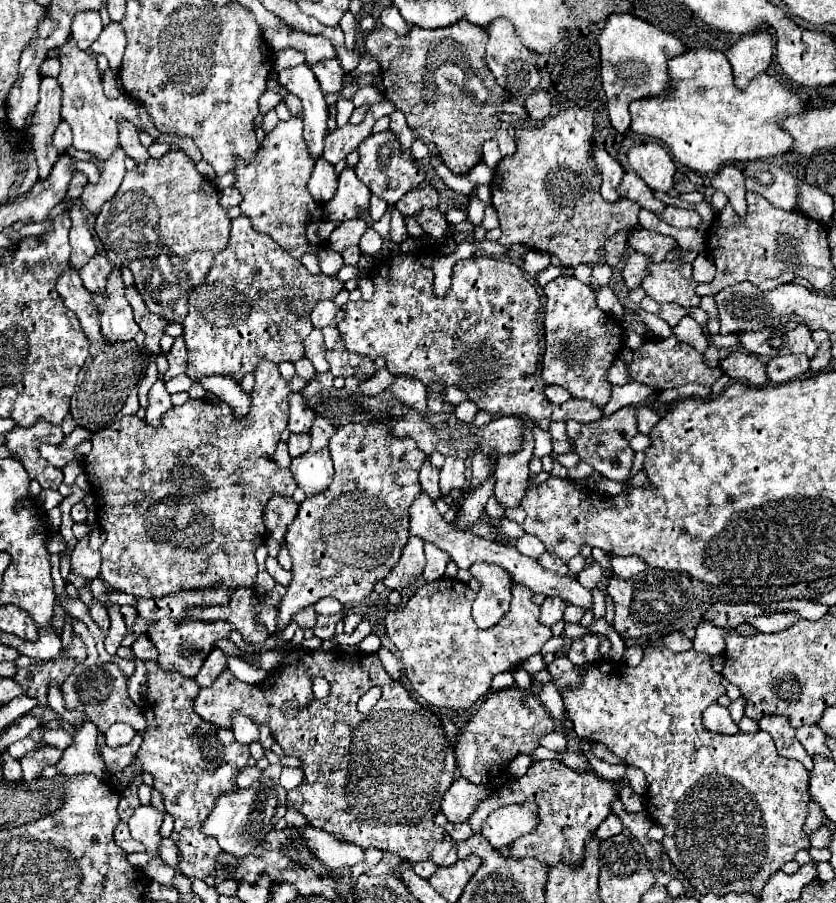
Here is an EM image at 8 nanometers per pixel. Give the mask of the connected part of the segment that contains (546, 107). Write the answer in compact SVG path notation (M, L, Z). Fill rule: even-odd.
M539 89L535 91L527 101L525 101L525 109L529 111L531 119L545 119L551 113L553 107L553 97L547 89Z

